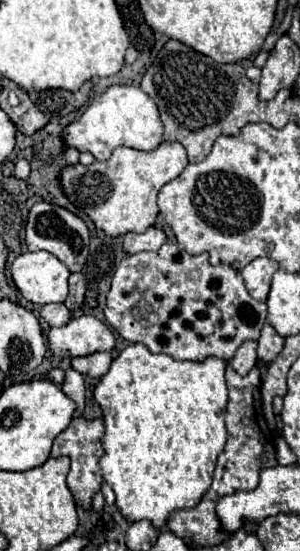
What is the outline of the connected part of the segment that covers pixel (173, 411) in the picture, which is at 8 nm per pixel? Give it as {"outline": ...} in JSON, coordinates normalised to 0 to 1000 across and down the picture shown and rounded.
{"outline":[[[433,623],[380,655],[367,673],[313,706],[313,724],[347,750],[353,782],[340,789],[347,829],[333,851],[347,873],[387,898],[387,920],[427,946],[500,946],[533,960],[573,927],[653,920],[707,880],[727,826],[753,808],[753,735],[760,706],[747,691],[753,655],[693,648],[687,655],[587,655],[553,641],[507,641],[473,623]]]}

